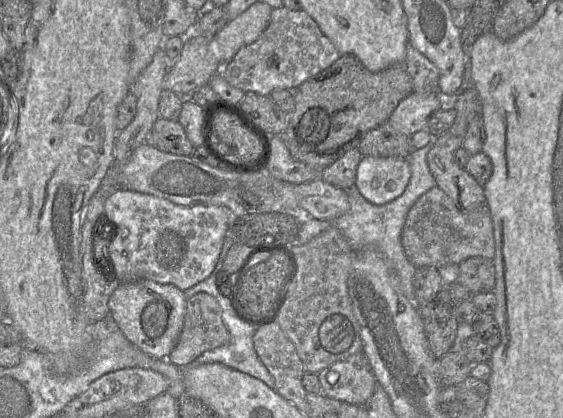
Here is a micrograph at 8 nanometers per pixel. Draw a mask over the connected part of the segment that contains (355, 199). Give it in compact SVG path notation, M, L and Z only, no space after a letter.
M434 137L425 147L413 150L407 157L411 168L411 177L405 191L393 201L384 205L373 205L367 201L354 187L347 190L350 203L349 210L342 216L334 219L332 225L337 227L348 240L354 251L371 247L379 251L390 264L404 296L414 302L412 278L416 267L408 260L401 243L401 233L407 214L416 201L431 188L436 181L431 174L427 154L438 137Z

